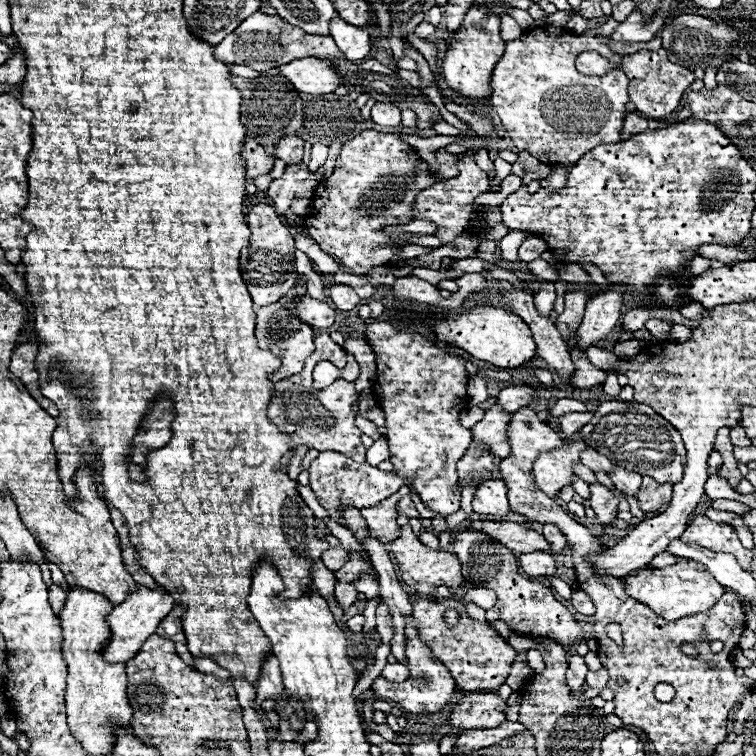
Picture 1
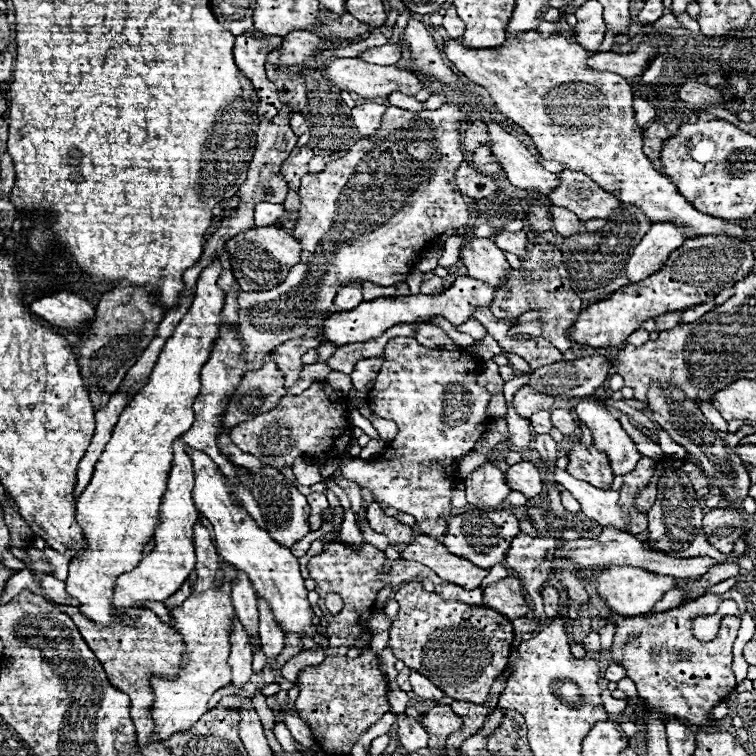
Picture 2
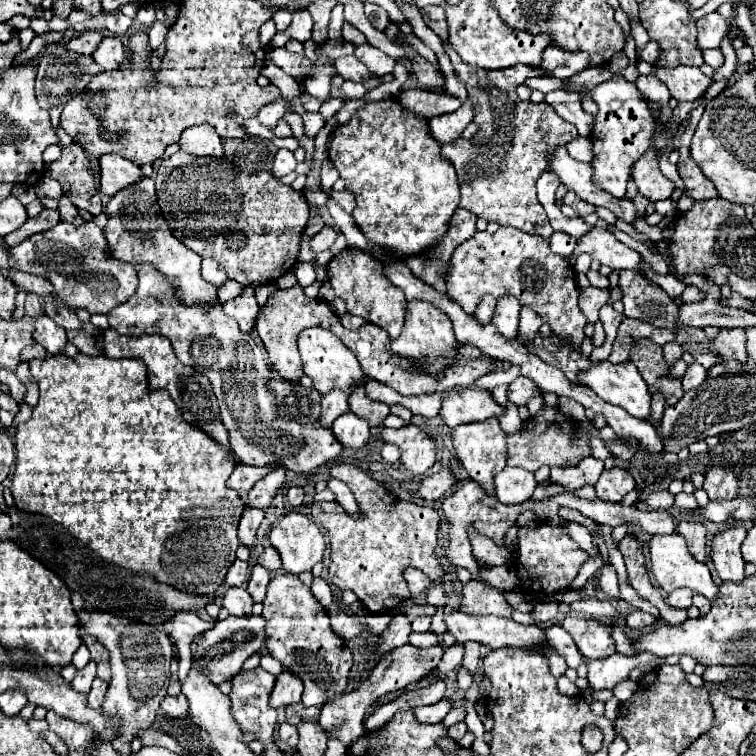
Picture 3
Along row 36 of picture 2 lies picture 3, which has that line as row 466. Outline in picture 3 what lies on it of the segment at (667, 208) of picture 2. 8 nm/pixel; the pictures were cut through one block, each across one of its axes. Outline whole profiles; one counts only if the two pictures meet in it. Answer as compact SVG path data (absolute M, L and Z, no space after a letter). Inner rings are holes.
M544 404L536 416L530 416L528 420L522 422L516 434L508 436L508 466L520 466L530 472L536 472L542 466L550 468L564 468L566 464L576 466L578 460L592 456L590 438L600 438L598 430L590 420L586 422L574 420L562 414L558 408Z

